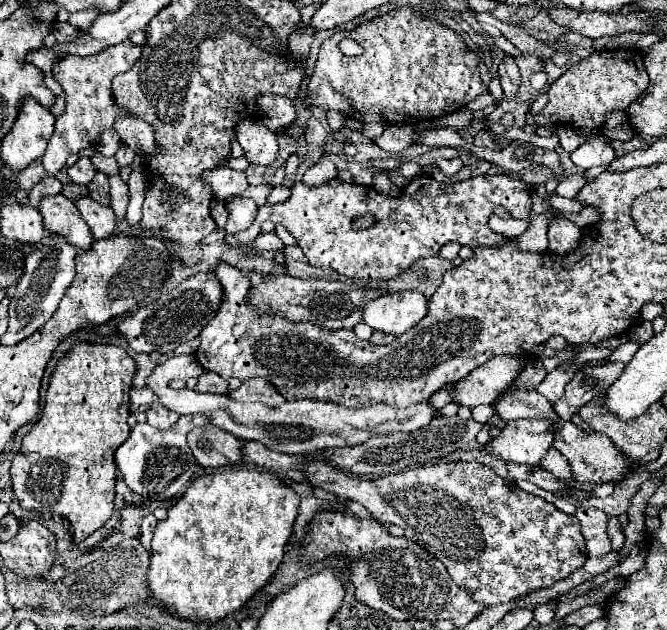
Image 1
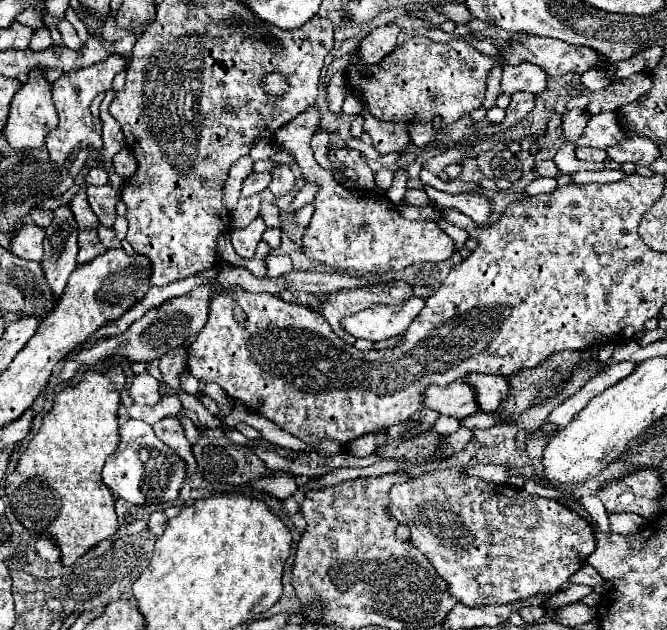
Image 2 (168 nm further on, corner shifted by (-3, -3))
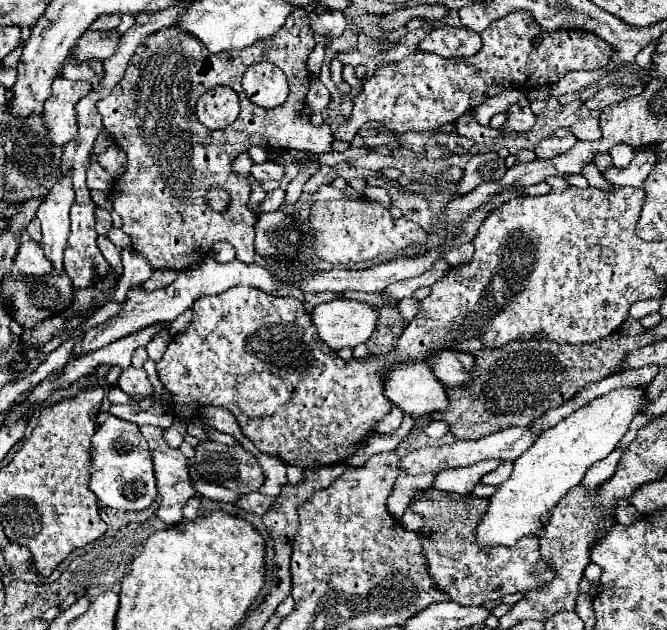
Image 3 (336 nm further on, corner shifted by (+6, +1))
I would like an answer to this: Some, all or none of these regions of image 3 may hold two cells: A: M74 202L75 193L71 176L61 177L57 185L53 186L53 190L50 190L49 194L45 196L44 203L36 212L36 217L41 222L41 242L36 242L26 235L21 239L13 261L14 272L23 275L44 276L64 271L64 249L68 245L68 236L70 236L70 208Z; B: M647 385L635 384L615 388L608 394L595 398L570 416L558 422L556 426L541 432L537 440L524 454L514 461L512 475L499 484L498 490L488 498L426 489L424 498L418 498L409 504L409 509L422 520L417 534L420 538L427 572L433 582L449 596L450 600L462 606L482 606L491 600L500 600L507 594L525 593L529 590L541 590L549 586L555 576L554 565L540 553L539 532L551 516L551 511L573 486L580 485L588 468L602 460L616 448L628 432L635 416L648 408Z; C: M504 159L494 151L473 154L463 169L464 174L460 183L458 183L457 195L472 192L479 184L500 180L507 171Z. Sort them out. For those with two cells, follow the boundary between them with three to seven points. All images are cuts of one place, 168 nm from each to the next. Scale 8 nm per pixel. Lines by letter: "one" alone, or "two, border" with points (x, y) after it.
A: two, border (41, 242), (44, 255), (54, 271)
B: two, border (490, 497), (475, 534), (476, 540), (483, 546), (511, 545), (527, 533), (538, 533)
C: one

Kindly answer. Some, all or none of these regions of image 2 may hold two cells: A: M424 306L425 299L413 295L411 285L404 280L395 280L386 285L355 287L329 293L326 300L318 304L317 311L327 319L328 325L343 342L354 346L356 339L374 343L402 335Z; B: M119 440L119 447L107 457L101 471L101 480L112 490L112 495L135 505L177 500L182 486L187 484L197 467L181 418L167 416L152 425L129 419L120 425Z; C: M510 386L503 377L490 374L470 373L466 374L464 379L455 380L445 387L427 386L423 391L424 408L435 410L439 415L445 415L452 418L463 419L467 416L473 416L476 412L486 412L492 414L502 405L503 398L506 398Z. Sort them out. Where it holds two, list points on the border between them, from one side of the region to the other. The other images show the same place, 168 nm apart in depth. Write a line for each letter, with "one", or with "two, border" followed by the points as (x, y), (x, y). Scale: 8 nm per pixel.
A: two, border (413, 296), (398, 305), (377, 304), (345, 316), (341, 321), (341, 327), (355, 339)
B: two, border (152, 425), (154, 433), (185, 463), (185, 476), (183, 478), (185, 483)
C: two, border (465, 379), (466, 383), (474, 391), (474, 400), (480, 409)

